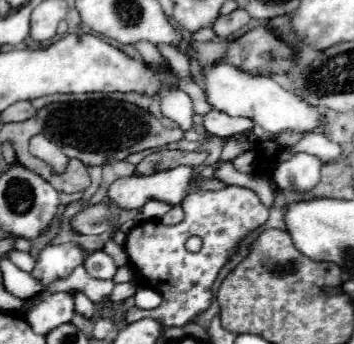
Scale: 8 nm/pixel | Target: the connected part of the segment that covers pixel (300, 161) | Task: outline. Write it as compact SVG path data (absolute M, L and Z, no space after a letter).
M297 153L295 157L279 163L273 169L271 181L277 189L289 189L293 193L305 193L319 183L321 161L307 153Z

